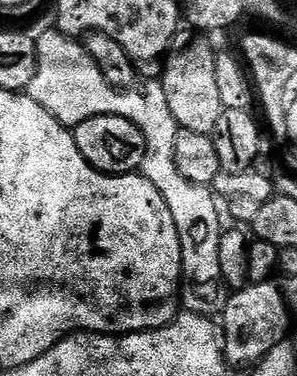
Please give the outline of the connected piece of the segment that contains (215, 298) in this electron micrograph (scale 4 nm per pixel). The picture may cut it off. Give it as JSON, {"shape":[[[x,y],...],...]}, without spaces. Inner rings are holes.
{"shape":[[[50,28],[47,34],[37,35],[36,41],[38,67],[28,93],[56,121],[73,128],[92,116],[111,114],[132,120],[132,124],[140,128],[146,145],[140,173],[155,186],[160,196],[164,196],[164,204],[168,204],[172,220],[176,220],[176,232],[180,232],[184,279],[181,305],[189,313],[217,319],[225,312],[231,295],[220,272],[220,236],[224,229],[222,218],[218,215],[220,202],[213,193],[208,192],[207,187],[192,184],[192,180],[187,180],[180,168],[176,168],[176,136],[180,127],[176,116],[172,116],[172,108],[168,108],[168,96],[164,96],[161,81],[142,80],[128,90],[115,90],[108,80],[104,80],[104,76],[100,76],[100,68],[94,66],[92,56],[88,56],[81,41],[60,34],[54,28]]]}

